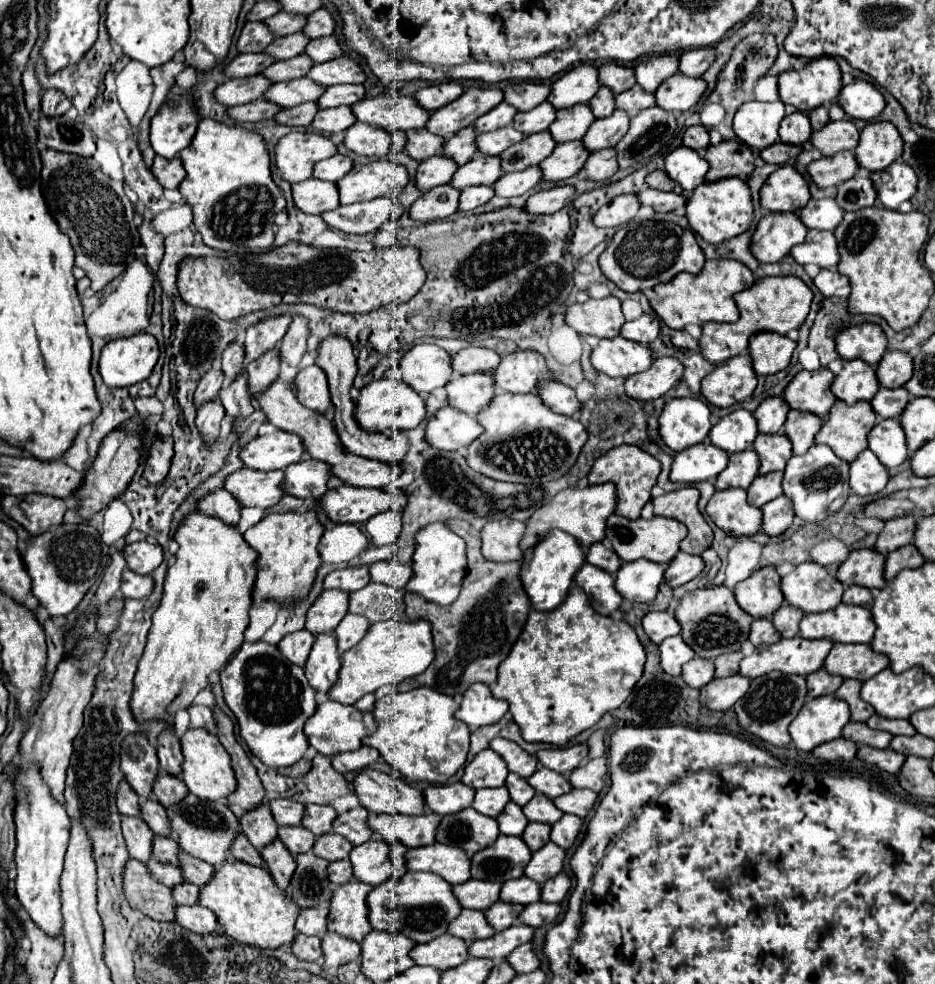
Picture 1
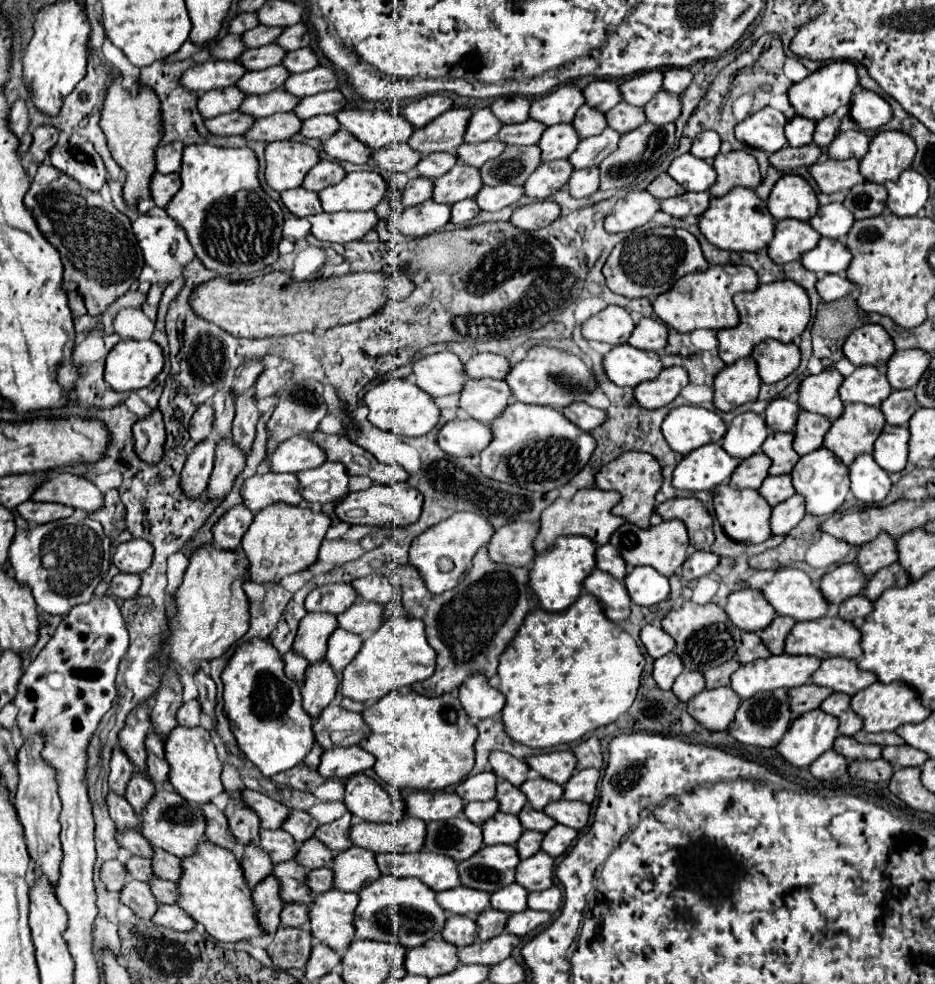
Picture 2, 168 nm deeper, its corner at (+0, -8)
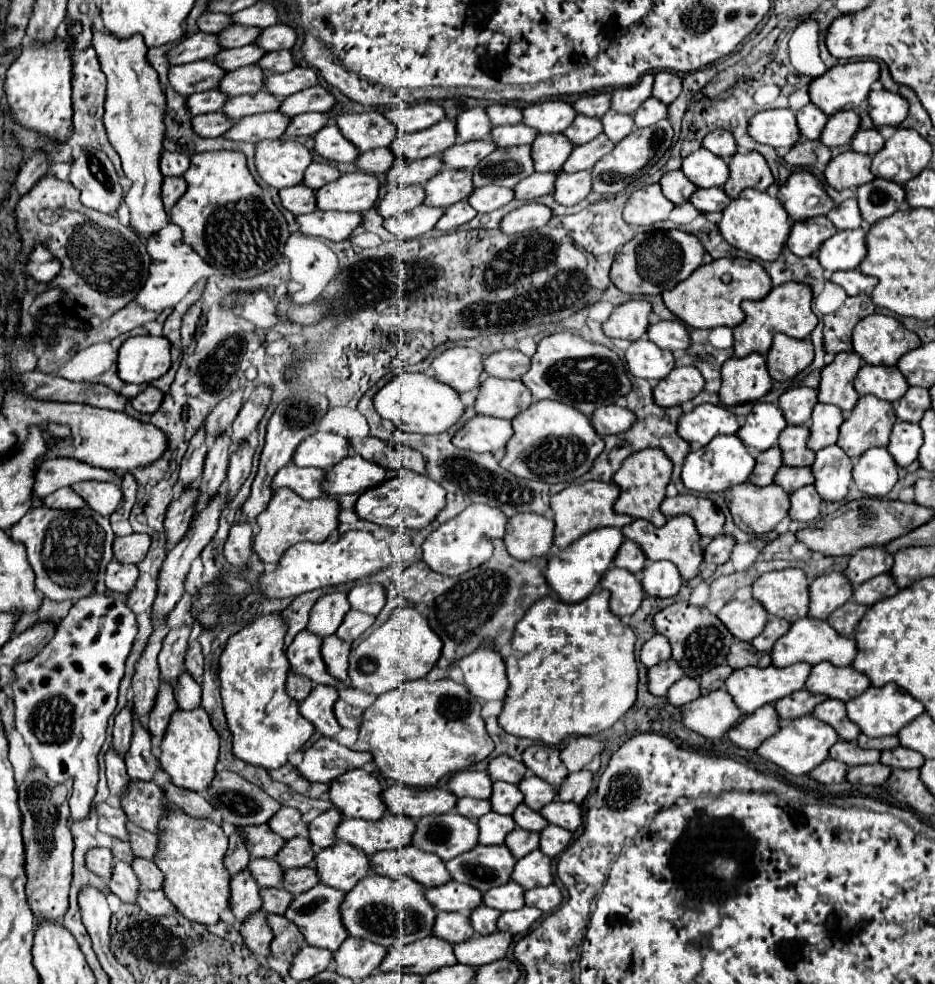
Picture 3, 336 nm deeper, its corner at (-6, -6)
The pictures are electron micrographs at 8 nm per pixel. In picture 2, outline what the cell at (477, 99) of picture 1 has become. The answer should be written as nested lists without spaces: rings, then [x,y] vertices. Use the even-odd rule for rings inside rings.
[[[451,108],[425,128],[417,128],[409,138],[409,146],[417,152],[455,152],[463,144],[467,124],[473,116],[473,108]]]

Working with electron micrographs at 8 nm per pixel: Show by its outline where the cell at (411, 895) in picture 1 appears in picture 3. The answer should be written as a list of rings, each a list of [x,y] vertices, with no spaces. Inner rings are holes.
[[[369,874],[349,890],[341,902],[341,918],[349,936],[377,942],[385,948],[393,944],[409,944],[431,936],[435,908],[423,898],[423,886],[411,878],[387,878]]]

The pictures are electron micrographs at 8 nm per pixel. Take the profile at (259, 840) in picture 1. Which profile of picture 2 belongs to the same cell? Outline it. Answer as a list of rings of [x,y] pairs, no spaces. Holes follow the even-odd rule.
[[[251,842],[245,846],[245,856],[241,860],[241,866],[243,866],[243,872],[245,872],[245,878],[249,880],[249,886],[253,888],[259,880],[263,880],[265,876],[271,874],[273,870],[273,862],[271,862],[271,856],[259,848],[257,842]]]

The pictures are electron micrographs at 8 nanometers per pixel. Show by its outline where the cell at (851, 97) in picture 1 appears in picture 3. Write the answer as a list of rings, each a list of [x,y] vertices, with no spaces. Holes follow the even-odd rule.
[[[873,90],[869,94],[869,116],[875,126],[893,126],[897,128],[909,114],[907,98],[889,92]]]

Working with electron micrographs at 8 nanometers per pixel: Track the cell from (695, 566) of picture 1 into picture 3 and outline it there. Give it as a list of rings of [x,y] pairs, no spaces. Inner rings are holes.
[[[719,534],[715,536],[709,546],[705,548],[705,562],[713,562],[713,564],[725,564],[731,556],[731,550],[735,546],[735,538],[729,534]]]

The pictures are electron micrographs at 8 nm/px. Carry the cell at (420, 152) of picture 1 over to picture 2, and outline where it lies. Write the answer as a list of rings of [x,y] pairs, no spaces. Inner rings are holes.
[[[391,144],[375,150],[373,160],[377,160],[379,168],[385,168],[389,172],[409,172],[419,164],[421,154],[409,144]]]

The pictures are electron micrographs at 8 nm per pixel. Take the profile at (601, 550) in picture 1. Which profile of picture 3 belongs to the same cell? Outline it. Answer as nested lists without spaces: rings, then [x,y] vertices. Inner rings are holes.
[[[625,540],[623,546],[619,548],[619,554],[617,554],[613,564],[619,566],[619,568],[629,570],[633,574],[639,574],[645,568],[645,562],[647,562],[647,558],[645,558],[641,546],[633,540]]]

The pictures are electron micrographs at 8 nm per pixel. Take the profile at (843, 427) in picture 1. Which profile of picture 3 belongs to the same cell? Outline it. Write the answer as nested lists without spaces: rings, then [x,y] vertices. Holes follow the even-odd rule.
[[[863,396],[839,430],[837,444],[855,462],[873,446],[887,446],[897,416],[891,402]]]

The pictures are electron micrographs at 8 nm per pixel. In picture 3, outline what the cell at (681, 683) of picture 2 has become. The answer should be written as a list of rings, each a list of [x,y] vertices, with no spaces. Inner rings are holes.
[[[683,676],[681,680],[677,680],[677,682],[669,688],[669,692],[667,692],[667,702],[669,702],[671,706],[683,706],[683,704],[699,698],[699,694],[701,694],[701,692],[699,692],[699,682],[693,680],[693,678]]]

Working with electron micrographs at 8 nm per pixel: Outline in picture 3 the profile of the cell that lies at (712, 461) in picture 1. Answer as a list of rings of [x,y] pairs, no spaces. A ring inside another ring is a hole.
[[[719,434],[707,446],[691,452],[685,458],[685,466],[683,466],[681,478],[683,478],[685,486],[689,490],[695,490],[695,492],[703,492],[703,494],[725,492],[727,488],[733,488],[737,484],[747,482],[749,476],[753,474],[753,466],[755,466],[755,458],[751,456],[747,446],[737,436]]]

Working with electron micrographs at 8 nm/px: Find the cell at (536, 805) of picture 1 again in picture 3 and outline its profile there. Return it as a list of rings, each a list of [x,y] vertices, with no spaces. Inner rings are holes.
[[[519,804],[511,816],[519,828],[529,830],[529,832],[541,832],[547,826],[547,820],[539,812],[531,810],[525,804]]]

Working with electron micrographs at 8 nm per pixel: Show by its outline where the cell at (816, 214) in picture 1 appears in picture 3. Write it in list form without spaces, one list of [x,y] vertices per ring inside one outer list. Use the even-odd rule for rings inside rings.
[[[849,198],[843,204],[835,206],[827,214],[827,218],[831,218],[831,222],[837,226],[837,230],[853,230],[863,224],[863,218],[859,216],[859,208],[857,208],[855,198]]]

